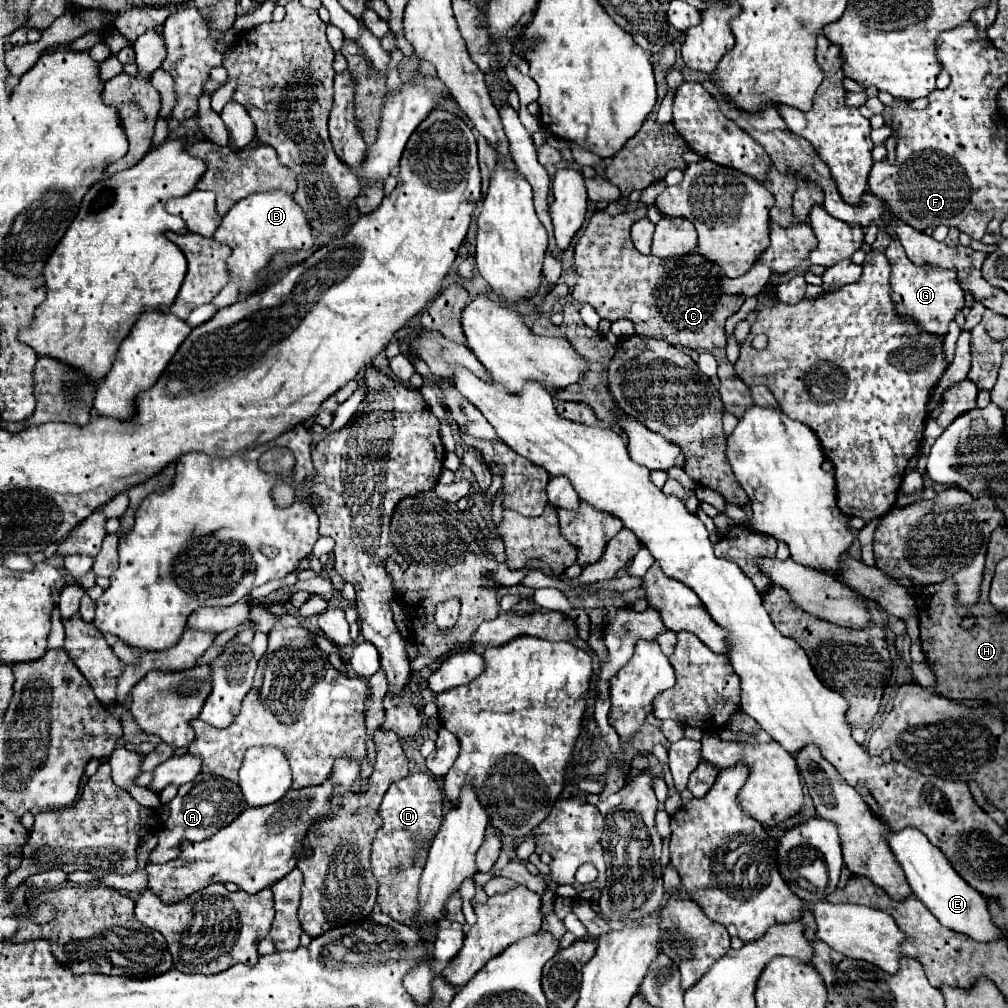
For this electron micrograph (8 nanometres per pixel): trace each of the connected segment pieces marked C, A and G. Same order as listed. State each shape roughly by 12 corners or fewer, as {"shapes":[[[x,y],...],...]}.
{"shapes":[[[647,207],[594,212],[574,246],[572,296],[610,322],[710,352],[740,418],[748,386],[724,322],[744,298],[700,252],[640,254]],[[200,774],[168,804],[148,862],[180,856],[244,808],[238,784]],[[898,238],[892,266],[896,310],[944,336],[964,306],[956,270],[914,264]]]}

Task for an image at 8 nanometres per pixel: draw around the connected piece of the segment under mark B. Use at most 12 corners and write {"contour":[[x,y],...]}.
{"contour":[[284,190],[250,194],[214,238],[232,248],[240,290],[278,250],[312,246],[302,206]]}

